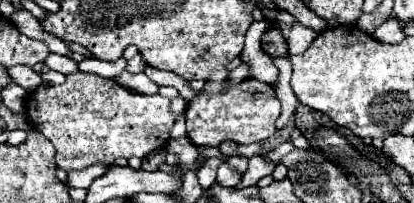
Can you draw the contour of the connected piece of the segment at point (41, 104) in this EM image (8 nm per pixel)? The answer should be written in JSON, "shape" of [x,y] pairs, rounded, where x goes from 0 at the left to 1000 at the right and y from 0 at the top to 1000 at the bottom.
{"shape":[[[174,360],[159,379],[159,409],[116,429],[97,419],[82,438],[63,498],[63,557],[87,645],[97,645],[135,724],[135,813],[155,842],[203,833],[232,803],[271,803],[285,773],[353,773],[357,754],[391,734],[411,685],[411,635],[425,606],[420,557],[411,547],[411,488],[391,468],[348,468],[314,448],[285,419],[271,389],[251,389],[222,360]]]}

